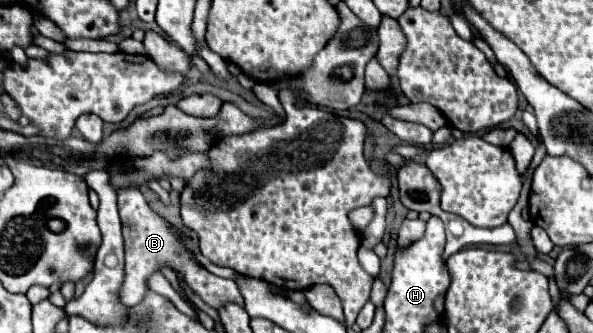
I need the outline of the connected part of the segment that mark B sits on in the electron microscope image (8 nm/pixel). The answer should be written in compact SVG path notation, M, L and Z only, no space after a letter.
M119 189L117 191L117 203L119 203L119 215L121 215L121 225L123 225L123 241L125 241L125 279L123 279L123 287L119 289L119 301L125 307L133 307L133 305L141 303L143 295L147 293L147 283L145 283L147 277L151 273L159 271L161 265L167 265L173 271L177 271L187 281L187 285L213 309L219 309L229 301L243 305L241 293L239 293L235 281L233 279L221 279L221 277L209 273L207 269L203 269L193 259L191 251L187 251L183 247L183 243L177 237L177 231L147 205L147 201L139 189Z

